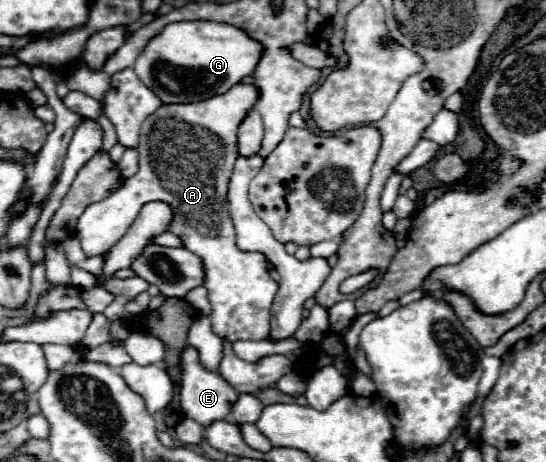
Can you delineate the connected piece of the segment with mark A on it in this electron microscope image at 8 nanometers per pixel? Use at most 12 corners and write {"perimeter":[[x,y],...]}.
{"perimeter":[[238,83],[142,123],[138,173],[76,227],[104,255],[146,203],[202,259],[212,327],[270,339],[278,283],[236,247],[226,203]]}

